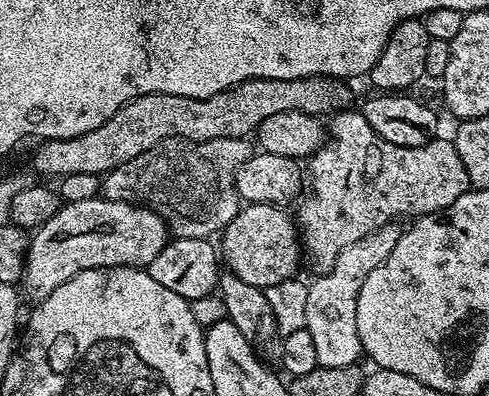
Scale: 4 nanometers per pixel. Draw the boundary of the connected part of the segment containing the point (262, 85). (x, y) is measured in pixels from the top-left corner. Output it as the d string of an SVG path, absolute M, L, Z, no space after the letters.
M314 75L304 79L250 79L204 99L165 93L142 95L117 109L105 125L89 129L89 133L81 133L81 137L40 142L31 163L39 175L62 177L69 173L93 173L103 177L107 172L133 161L133 157L152 151L166 139L192 139L198 143L221 137L242 139L259 128L265 117L274 117L276 113L303 111L307 115L330 117L352 106L351 91L347 87L350 86L342 79Z

